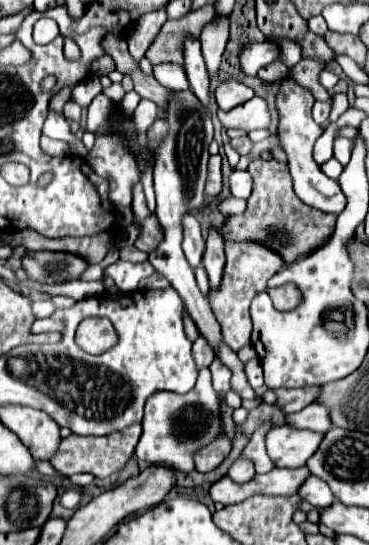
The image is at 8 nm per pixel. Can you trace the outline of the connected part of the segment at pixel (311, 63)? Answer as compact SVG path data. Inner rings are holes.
M302 59L292 71L290 77L294 77L300 85L306 85L310 91L314 91L314 97L320 101L328 101L332 105L332 95L318 83L318 73L324 69L320 61L314 59Z

